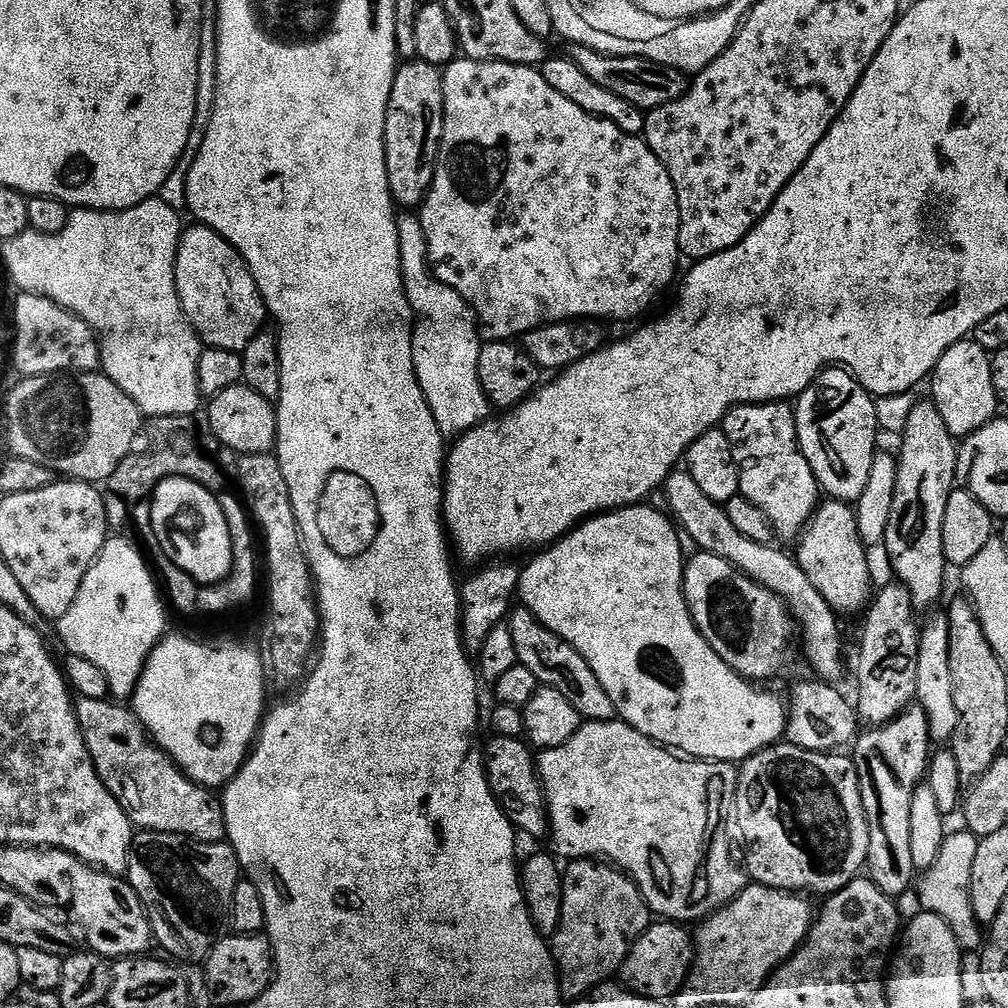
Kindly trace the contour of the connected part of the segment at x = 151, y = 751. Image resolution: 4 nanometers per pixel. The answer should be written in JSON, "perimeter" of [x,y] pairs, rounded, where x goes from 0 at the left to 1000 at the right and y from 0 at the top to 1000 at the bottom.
{"perimeter":[[[78,691],[75,711],[97,764],[97,772],[113,788],[136,822],[187,829],[196,835],[219,836],[225,830],[222,799],[213,785],[193,778],[173,755],[155,739],[130,701],[110,693]]]}

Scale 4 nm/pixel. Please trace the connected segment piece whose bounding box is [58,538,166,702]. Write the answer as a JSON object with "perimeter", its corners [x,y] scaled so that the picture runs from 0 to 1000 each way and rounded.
{"perimeter":[[[108,534],[103,540],[103,545],[99,547],[99,553],[91,559],[91,564],[85,569],[77,585],[77,593],[73,593],[73,601],[69,601],[69,605],[65,605],[65,609],[58,617],[60,635],[68,643],[66,646],[70,650],[93,657],[93,661],[97,661],[97,665],[105,669],[108,688],[119,696],[130,695],[147,656],[147,650],[165,630],[163,599],[159,596],[161,587],[159,583],[159,587],[155,584],[156,572],[153,567],[152,571],[146,558],[139,553],[138,546],[129,537]]]}

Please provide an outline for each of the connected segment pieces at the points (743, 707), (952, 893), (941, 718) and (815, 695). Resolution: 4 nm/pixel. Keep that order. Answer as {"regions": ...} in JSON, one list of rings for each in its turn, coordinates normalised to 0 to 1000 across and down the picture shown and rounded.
{"regions":[[[[642,499],[628,500],[625,504],[610,504],[608,508],[597,508],[593,512],[586,512],[578,520],[572,520],[567,527],[563,528],[552,537],[551,540],[539,545],[523,561],[519,561],[516,569],[516,581],[514,591],[519,602],[525,603],[532,614],[550,629],[554,629],[589,665],[589,673],[597,677],[597,685],[605,688],[605,696],[609,696],[611,708],[619,717],[624,718],[629,724],[633,724],[641,732],[645,732],[650,738],[656,739],[664,744],[674,744],[680,751],[691,754],[712,754],[715,756],[737,756],[749,746],[754,746],[760,740],[758,734],[758,690],[753,687],[749,678],[743,677],[737,671],[733,671],[700,637],[700,633],[694,628],[683,599],[679,595],[679,562],[681,554],[673,542],[672,521],[658,507],[651,504],[642,504]]],[[[941,824],[937,830],[931,851],[927,851],[927,859],[916,862],[914,869],[917,870],[911,873],[912,900],[923,907],[931,907],[931,911],[935,911],[935,915],[946,923],[946,931],[960,946],[967,945],[974,937],[974,918],[966,911],[966,899],[962,899],[962,862],[966,859],[966,847],[970,847],[970,831],[965,825]]],[[[936,606],[928,607],[913,623],[908,697],[919,708],[926,739],[937,740],[943,735],[946,724],[950,724],[950,703],[946,696],[946,672],[942,666],[942,617]]],[[[805,673],[786,687],[786,699],[782,702],[781,737],[805,746],[833,744],[836,738],[844,739],[851,729],[851,711],[844,693],[832,687],[832,682]]]]}

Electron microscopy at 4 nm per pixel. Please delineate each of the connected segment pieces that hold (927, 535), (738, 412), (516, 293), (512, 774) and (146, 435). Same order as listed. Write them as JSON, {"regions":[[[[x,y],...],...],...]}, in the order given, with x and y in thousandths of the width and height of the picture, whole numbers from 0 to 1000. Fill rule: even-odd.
{"regions":[[[[917,395],[901,409],[897,417],[897,438],[891,447],[891,478],[887,486],[887,506],[883,506],[883,522],[879,522],[876,547],[881,547],[881,556],[889,566],[888,574],[903,585],[903,593],[910,604],[924,604],[929,594],[937,587],[937,563],[938,557],[935,546],[935,514],[938,514],[938,498],[942,498],[942,490],[949,483],[948,449],[950,440],[938,427],[938,419],[935,419],[935,411],[931,411],[931,403],[924,396]]],[[[731,401],[718,412],[716,428],[726,443],[728,458],[734,462],[734,491],[744,494],[764,514],[764,522],[775,537],[789,537],[813,503],[815,485],[794,445],[787,402]]],[[[453,58],[439,68],[439,73],[440,132],[438,133],[438,141],[437,142],[437,153],[433,156],[431,181],[427,185],[424,196],[422,196],[420,202],[415,207],[415,213],[419,220],[419,228],[423,232],[425,260],[428,269],[434,278],[438,278],[442,284],[446,284],[454,292],[458,292],[458,296],[467,304],[468,309],[472,311],[475,324],[478,326],[479,336],[481,338],[507,338],[509,335],[519,334],[520,330],[526,327],[530,327],[541,321],[555,321],[558,317],[577,317],[582,315],[592,319],[604,319],[603,317],[627,317],[630,313],[637,313],[650,300],[651,293],[658,286],[666,284],[667,277],[671,274],[671,265],[674,264],[675,258],[677,259],[677,251],[675,248],[675,209],[673,208],[671,186],[661,169],[661,165],[647,152],[642,141],[635,135],[626,135],[617,129],[613,129],[613,125],[609,125],[609,121],[599,119],[596,115],[585,113],[581,109],[577,109],[577,105],[569,105],[569,101],[565,101],[565,97],[558,97],[558,93],[554,93],[554,89],[550,89],[550,85],[546,85],[546,81],[542,81],[542,77],[536,72],[535,66],[522,63],[503,63],[502,62],[494,62],[493,60]]],[[[489,729],[487,733],[478,742],[480,767],[494,800],[504,809],[504,814],[513,826],[543,830],[546,825],[544,800],[540,796],[540,781],[536,779],[536,767],[532,764],[533,751],[529,743],[517,732]]],[[[188,413],[150,414],[142,426],[141,439],[138,441],[137,446],[132,446],[132,448],[119,459],[117,466],[113,466],[113,470],[105,478],[106,487],[108,489],[111,487],[119,496],[128,496],[128,501],[134,502],[146,497],[151,489],[154,488],[157,481],[165,474],[180,472],[181,474],[188,474],[192,478],[196,478],[201,484],[207,484],[210,488],[215,490],[221,489],[224,484],[224,481],[222,481],[222,472],[218,469],[217,462],[198,445],[198,433],[194,430],[194,419],[195,418]]]]}

